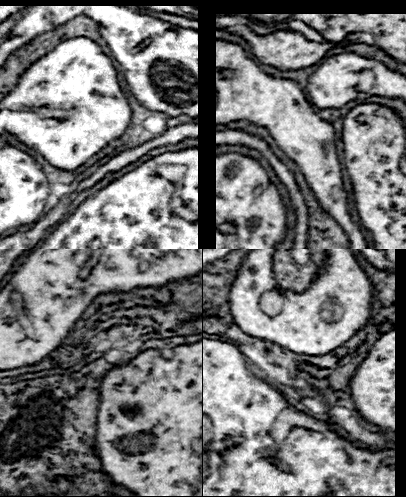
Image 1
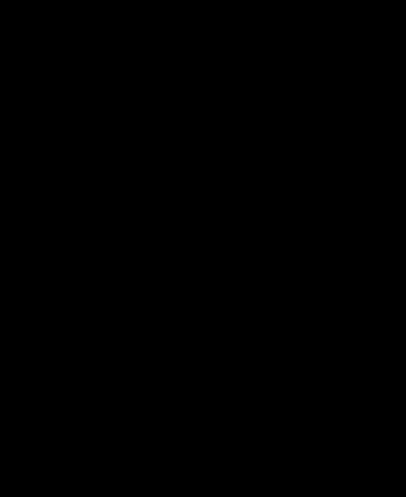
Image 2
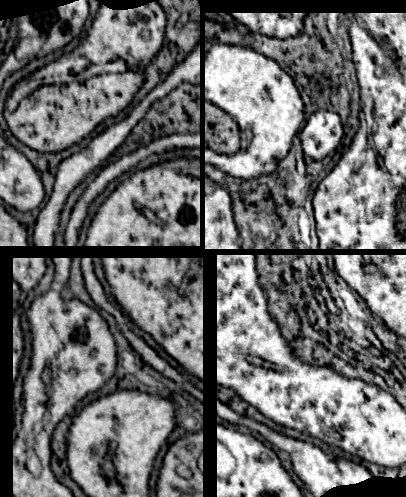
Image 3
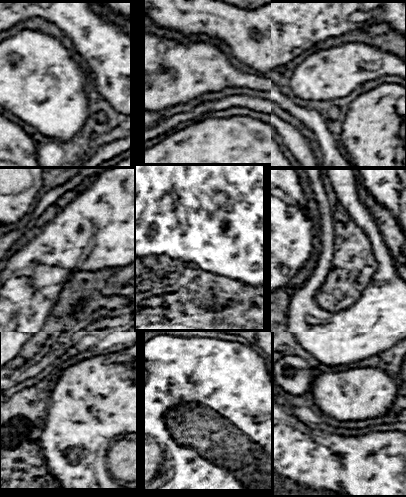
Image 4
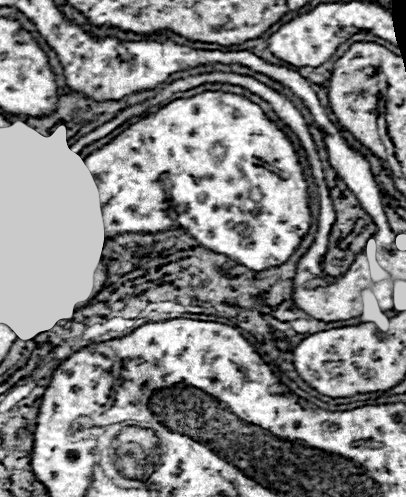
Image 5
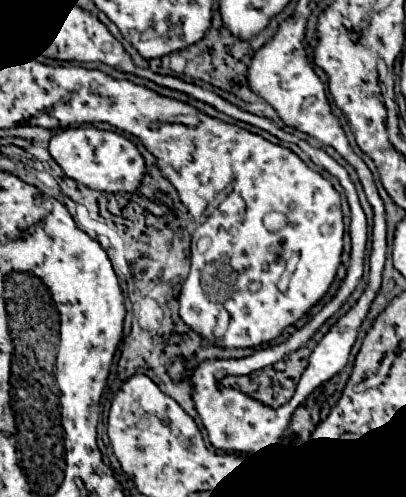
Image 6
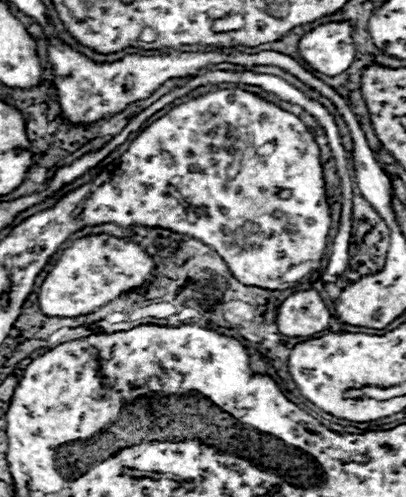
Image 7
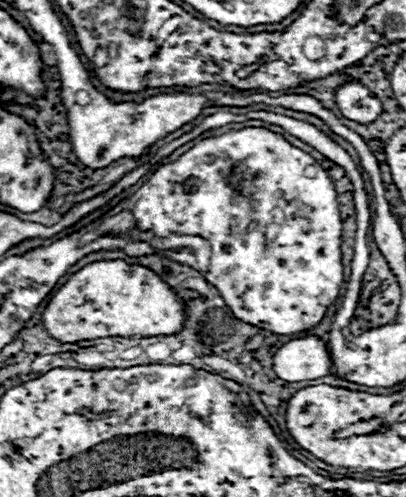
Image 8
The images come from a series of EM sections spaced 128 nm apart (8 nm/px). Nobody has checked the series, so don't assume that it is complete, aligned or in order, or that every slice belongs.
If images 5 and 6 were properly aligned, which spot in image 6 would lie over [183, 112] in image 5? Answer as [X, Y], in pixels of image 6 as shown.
[294, 174]

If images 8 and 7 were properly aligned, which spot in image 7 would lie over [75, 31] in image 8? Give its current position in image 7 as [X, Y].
[47, 5]

